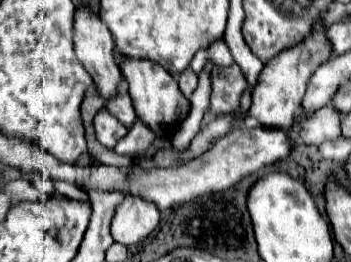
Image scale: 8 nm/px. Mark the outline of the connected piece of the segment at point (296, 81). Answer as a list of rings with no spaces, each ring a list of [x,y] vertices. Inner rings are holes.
[[[318,21],[314,23],[312,33],[304,43],[282,51],[270,63],[264,65],[264,69],[258,75],[258,83],[252,91],[252,107],[246,113],[244,127],[278,127],[282,131],[290,131],[290,127],[294,125],[294,113],[300,111],[300,103],[306,93],[306,83],[310,75],[316,71],[318,65],[328,61],[328,57],[330,45],[326,43],[326,31],[322,27],[322,21]]]

